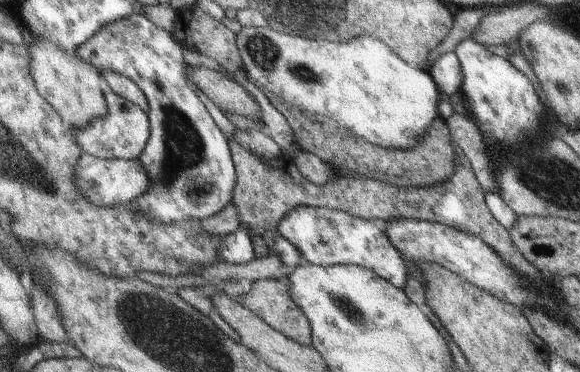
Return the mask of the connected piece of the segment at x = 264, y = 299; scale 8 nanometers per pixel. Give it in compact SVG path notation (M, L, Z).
M258 279L252 283L247 293L235 298L238 304L259 316L267 326L275 328L278 332L285 334L289 339L295 340L304 346L312 345L311 326L306 315L292 300L287 279Z

